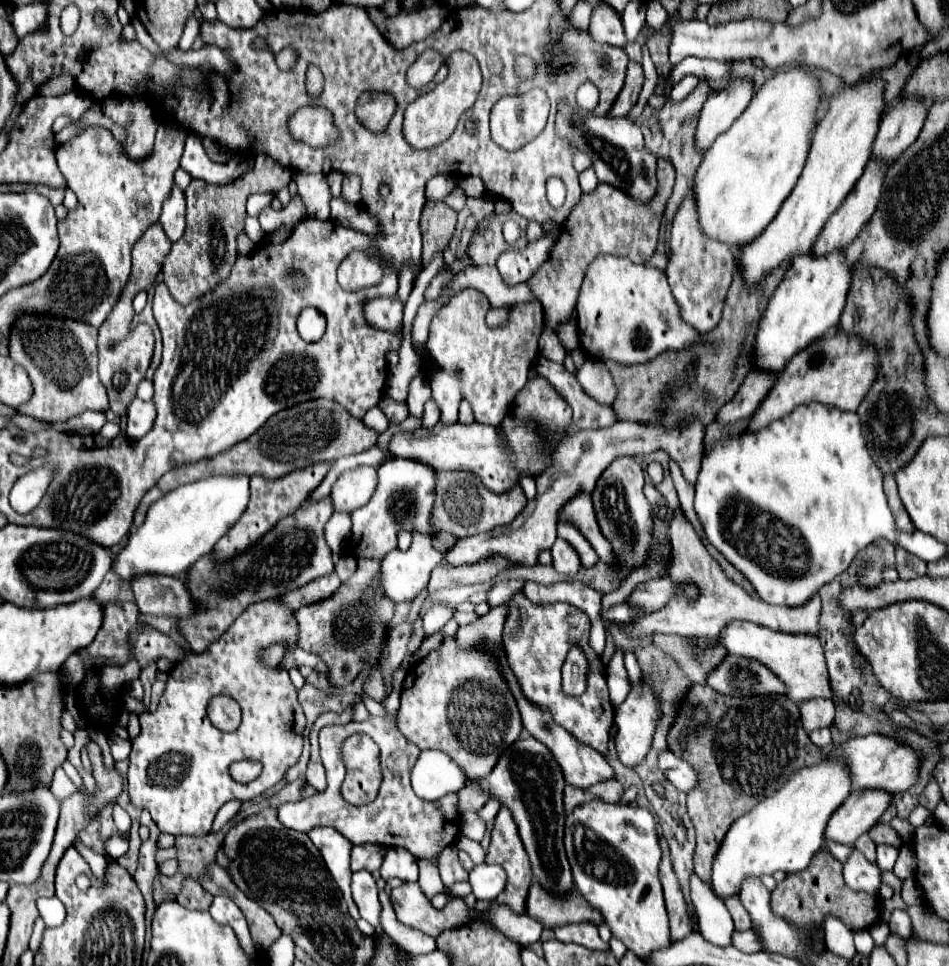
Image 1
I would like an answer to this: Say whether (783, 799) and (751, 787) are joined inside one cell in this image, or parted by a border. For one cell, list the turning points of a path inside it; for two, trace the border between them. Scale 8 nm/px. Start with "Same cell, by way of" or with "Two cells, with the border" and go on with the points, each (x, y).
Two cells, with the border (715, 858), (722, 840), (731, 828), (731, 825), (739, 817), (748, 815), (757, 806), (757, 803), (760, 803), (762, 798), (774, 793), (778, 785)

